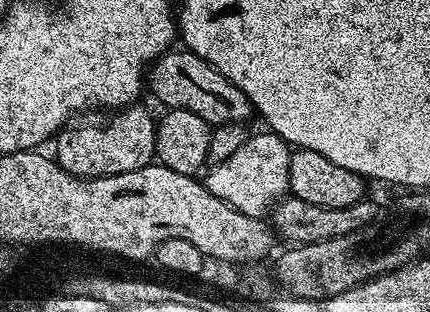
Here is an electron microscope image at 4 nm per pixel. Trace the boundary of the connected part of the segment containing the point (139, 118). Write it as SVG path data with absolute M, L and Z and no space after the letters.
M142 108L128 109L126 116L116 117L107 128L73 128L59 132L56 137L57 162L69 176L95 180L98 176L115 176L145 168L155 159L156 120Z

